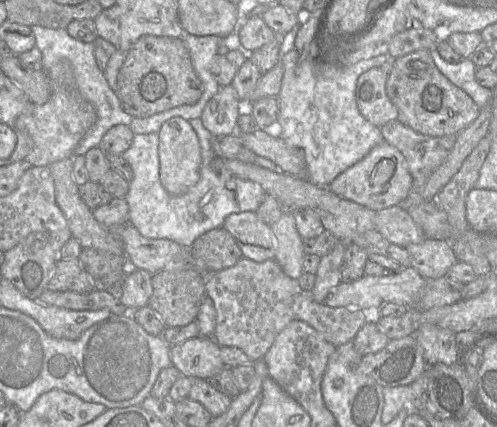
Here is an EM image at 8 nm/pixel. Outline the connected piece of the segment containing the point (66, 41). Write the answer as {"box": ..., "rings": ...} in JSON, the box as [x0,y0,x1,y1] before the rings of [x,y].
{"box":[30,26,133,156],"rings":[[[30,26],[35,36],[35,47],[42,53],[42,70],[48,70],[58,59],[66,58],[72,65],[76,86],[81,97],[91,104],[96,113],[96,120],[75,148],[74,155],[84,156],[91,148],[99,146],[105,133],[115,125],[129,126],[133,117],[127,114],[110,88],[103,71],[98,67],[94,43],[85,43],[71,37],[66,29],[51,29],[41,26]]]}

